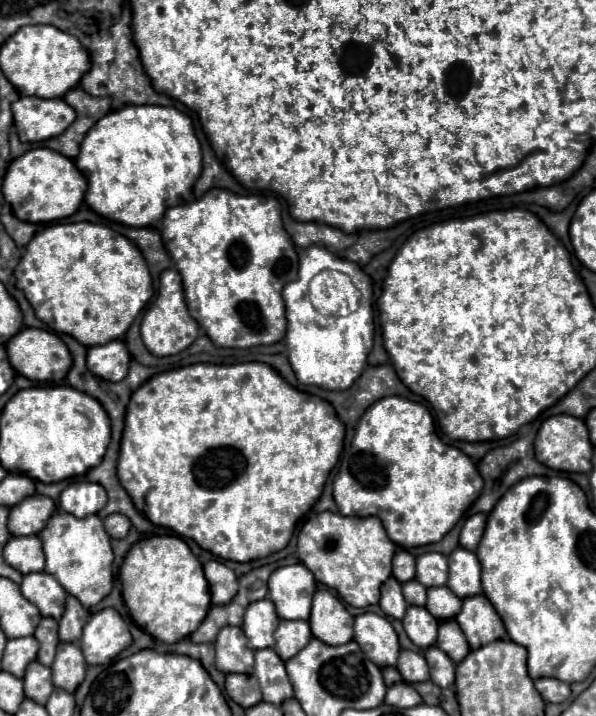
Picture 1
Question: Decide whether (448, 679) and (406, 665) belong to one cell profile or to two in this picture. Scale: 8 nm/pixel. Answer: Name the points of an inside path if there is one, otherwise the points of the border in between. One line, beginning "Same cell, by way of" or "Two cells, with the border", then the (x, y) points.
Two cells, with the border (423, 652), (424, 657), (426, 658), (426, 661), (429, 665), (429, 680)

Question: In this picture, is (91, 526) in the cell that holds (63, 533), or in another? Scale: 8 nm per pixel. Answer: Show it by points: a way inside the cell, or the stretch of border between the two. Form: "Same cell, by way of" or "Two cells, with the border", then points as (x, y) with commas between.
Same cell, by way of (77, 535)

